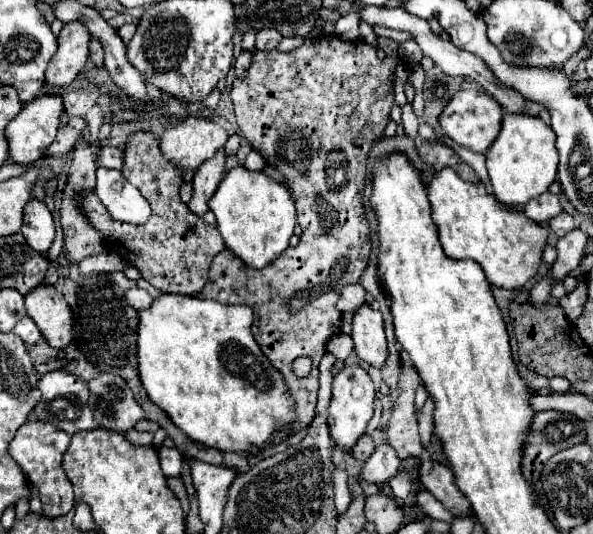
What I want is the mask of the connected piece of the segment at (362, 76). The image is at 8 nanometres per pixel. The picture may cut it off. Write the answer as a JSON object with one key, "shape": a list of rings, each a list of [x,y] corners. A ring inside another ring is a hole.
{"shape":[[[323,36],[323,38],[317,38],[317,40],[307,40],[303,42],[299,48],[291,50],[291,52],[277,52],[277,50],[271,50],[271,52],[255,52],[253,54],[253,64],[249,68],[249,74],[247,78],[243,80],[235,80],[233,86],[231,86],[231,98],[233,98],[233,106],[235,106],[235,116],[237,116],[237,124],[239,124],[239,130],[243,132],[243,136],[251,142],[251,146],[255,150],[259,150],[267,164],[269,166],[275,166],[279,172],[283,172],[287,178],[289,178],[289,190],[293,192],[293,198],[295,198],[295,208],[297,208],[297,222],[299,226],[303,228],[303,234],[301,234],[301,240],[297,246],[289,246],[285,250],[285,254],[281,254],[279,258],[275,258],[269,266],[265,266],[263,270],[255,270],[255,268],[249,268],[241,258],[237,258],[233,252],[229,252],[227,248],[213,260],[211,264],[211,272],[209,272],[209,280],[207,284],[203,286],[201,292],[195,294],[195,298],[199,300],[215,300],[215,302],[221,302],[221,304],[245,304],[253,310],[253,336],[257,340],[257,344],[261,346],[263,354],[273,362],[273,366],[277,366],[277,370],[281,370],[281,374],[285,374],[285,380],[289,382],[289,388],[291,388],[291,394],[293,398],[297,400],[297,422],[293,426],[293,432],[299,432],[303,428],[307,428],[315,416],[315,404],[317,404],[317,390],[319,390],[319,370],[317,370],[317,364],[319,360],[323,358],[323,354],[327,352],[325,346],[327,346],[327,340],[335,334],[339,334],[339,328],[341,328],[341,312],[337,310],[337,298],[339,298],[339,290],[347,284],[355,284],[359,282],[367,262],[369,262],[369,254],[371,254],[371,236],[369,236],[369,224],[367,224],[367,218],[365,218],[365,208],[363,208],[363,188],[365,188],[365,178],[367,178],[367,156],[369,156],[369,150],[371,150],[371,144],[383,136],[385,132],[385,126],[387,122],[391,120],[391,106],[393,106],[393,82],[395,82],[395,72],[397,72],[397,60],[395,58],[385,58],[385,60],[379,60],[377,58],[377,48],[367,44],[363,38],[357,38],[355,42],[345,42],[337,36]],[[299,356],[311,356],[313,358],[313,370],[307,378],[299,378],[295,376],[293,372],[293,360],[299,358]]]}

